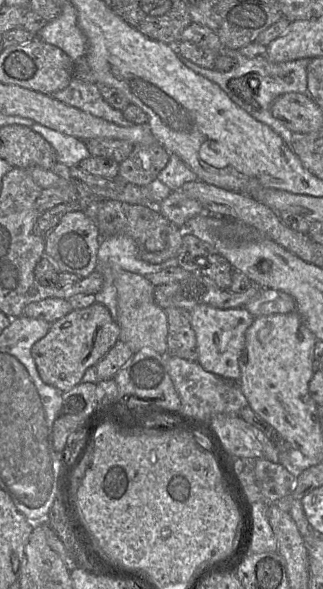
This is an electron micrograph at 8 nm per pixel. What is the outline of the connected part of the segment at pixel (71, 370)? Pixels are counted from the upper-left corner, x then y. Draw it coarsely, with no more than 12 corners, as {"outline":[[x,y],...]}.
{"outline":[[100,303],[51,324],[31,348],[42,381],[78,385],[119,340]]}

